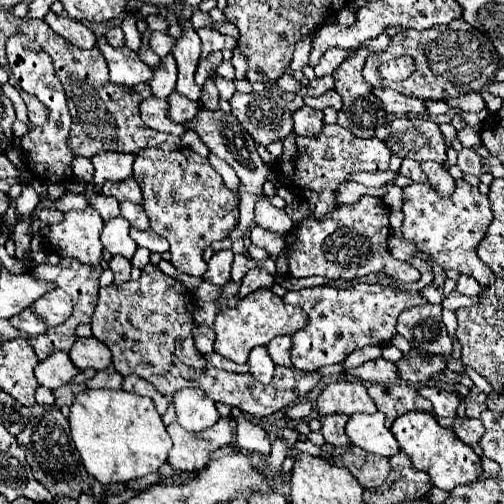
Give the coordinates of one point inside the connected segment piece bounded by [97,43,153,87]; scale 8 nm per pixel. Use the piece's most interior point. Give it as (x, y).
(125, 68)

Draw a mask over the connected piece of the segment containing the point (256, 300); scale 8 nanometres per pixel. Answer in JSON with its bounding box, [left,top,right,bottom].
[213,289,307,363]

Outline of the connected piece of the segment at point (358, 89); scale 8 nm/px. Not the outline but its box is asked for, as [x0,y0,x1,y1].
[333,49,387,137]

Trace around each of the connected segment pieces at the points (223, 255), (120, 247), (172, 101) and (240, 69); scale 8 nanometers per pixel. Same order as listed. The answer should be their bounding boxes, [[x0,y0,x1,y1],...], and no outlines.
[[203,251,233,285],[101,217,137,259],[167,91,199,123],[231,49,247,79]]

